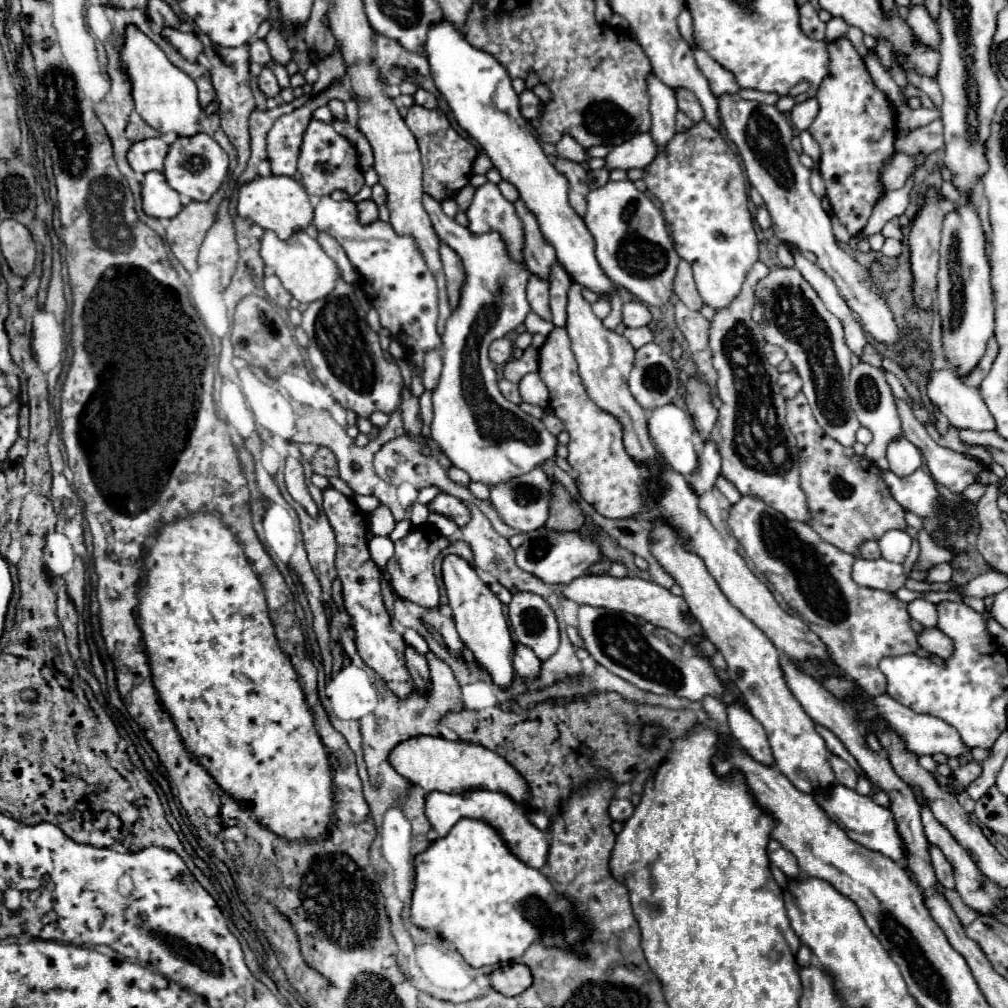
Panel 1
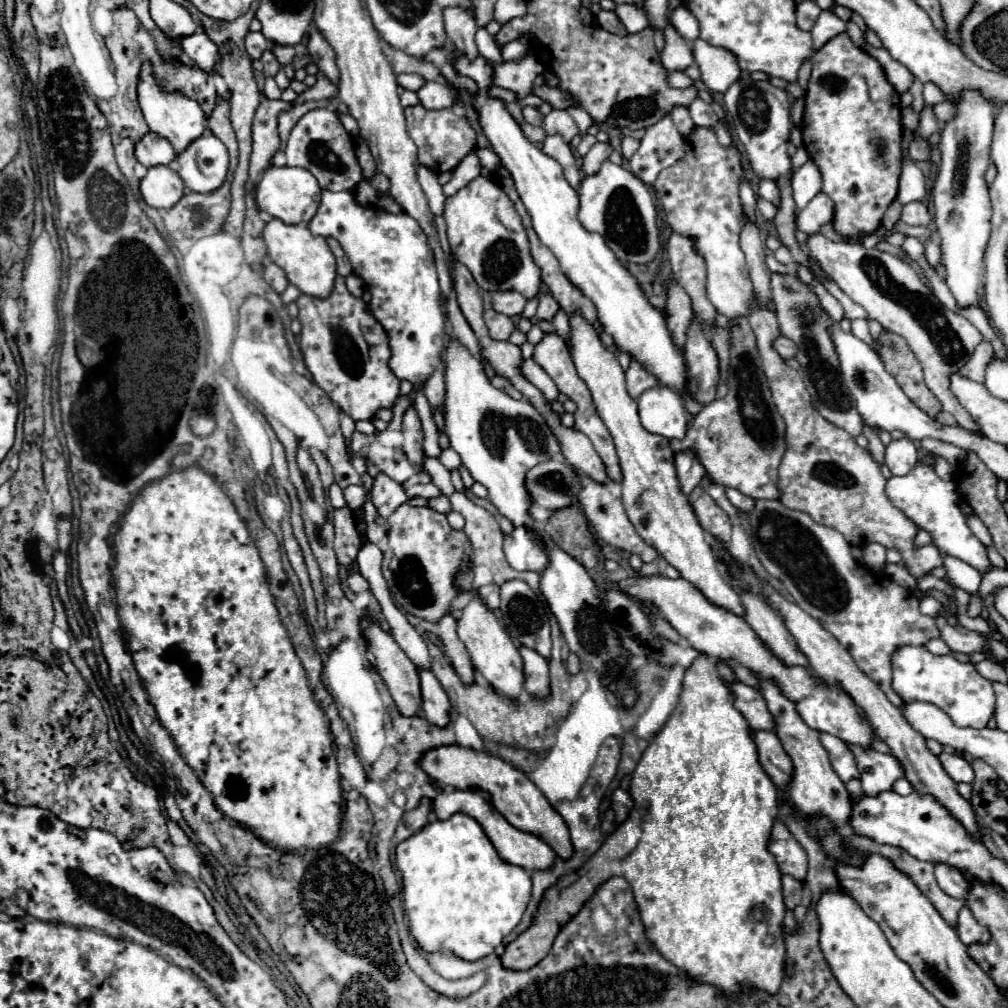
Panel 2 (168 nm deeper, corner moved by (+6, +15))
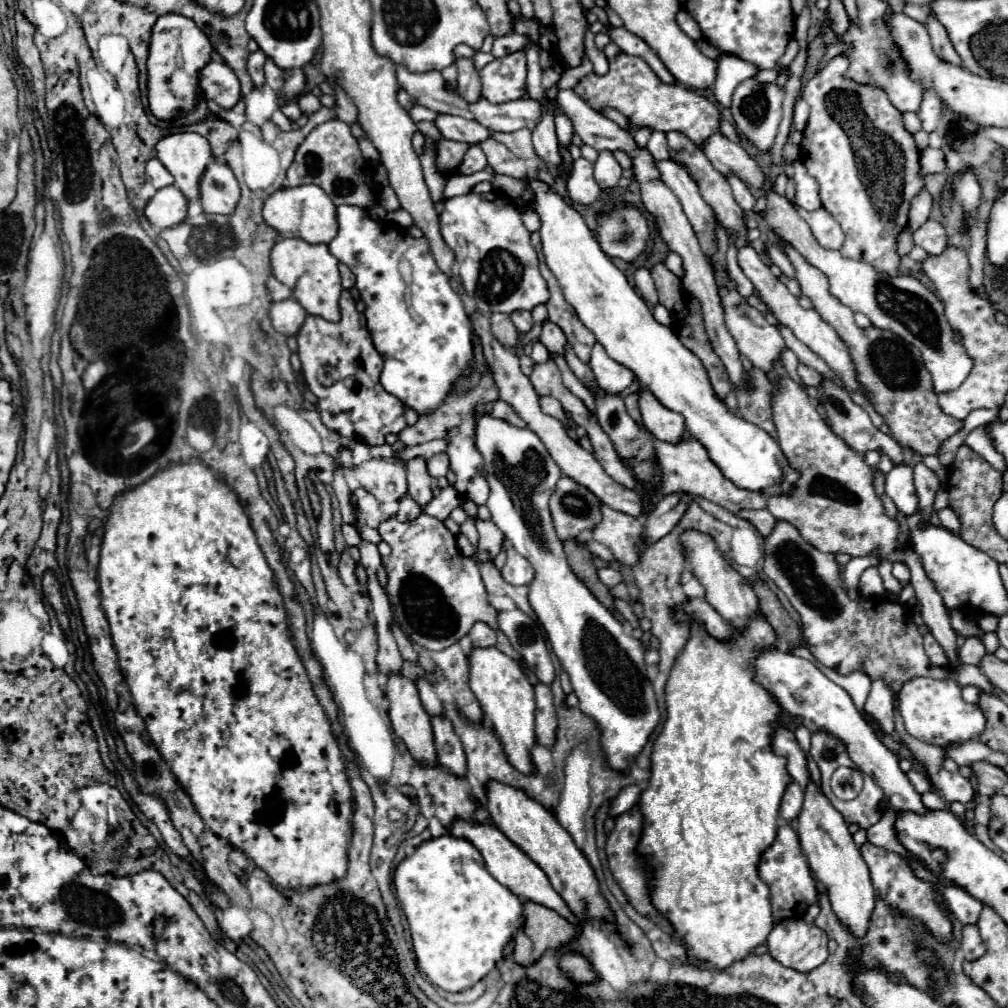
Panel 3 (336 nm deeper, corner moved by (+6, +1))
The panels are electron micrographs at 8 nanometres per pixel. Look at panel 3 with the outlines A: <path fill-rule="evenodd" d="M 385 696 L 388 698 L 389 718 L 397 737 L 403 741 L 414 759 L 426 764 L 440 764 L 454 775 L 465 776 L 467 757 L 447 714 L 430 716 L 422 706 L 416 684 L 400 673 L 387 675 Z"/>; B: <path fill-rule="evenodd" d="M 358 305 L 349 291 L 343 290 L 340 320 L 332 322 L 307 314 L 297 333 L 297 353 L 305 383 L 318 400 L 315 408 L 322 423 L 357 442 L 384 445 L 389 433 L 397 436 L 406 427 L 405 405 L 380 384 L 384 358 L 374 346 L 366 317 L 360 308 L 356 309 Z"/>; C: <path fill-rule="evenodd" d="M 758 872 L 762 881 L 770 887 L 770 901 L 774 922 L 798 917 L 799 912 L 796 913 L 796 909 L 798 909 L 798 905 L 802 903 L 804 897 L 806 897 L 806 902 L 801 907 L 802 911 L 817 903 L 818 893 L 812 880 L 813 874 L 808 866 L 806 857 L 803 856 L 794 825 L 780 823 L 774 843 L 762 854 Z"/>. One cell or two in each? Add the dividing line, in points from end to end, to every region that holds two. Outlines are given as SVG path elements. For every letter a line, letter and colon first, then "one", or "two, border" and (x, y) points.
A: two, border (431, 716), (430, 723), (437, 763)
B: one
C: one

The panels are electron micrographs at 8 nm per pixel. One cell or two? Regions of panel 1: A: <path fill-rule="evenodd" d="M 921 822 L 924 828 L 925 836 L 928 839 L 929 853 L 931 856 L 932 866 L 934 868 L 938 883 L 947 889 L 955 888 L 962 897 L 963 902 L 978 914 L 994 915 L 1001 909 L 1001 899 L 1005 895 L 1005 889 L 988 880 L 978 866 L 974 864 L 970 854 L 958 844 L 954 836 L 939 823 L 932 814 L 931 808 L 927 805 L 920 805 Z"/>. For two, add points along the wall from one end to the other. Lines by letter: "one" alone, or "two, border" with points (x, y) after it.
A: two, border (931, 845), (935, 845), (951, 865), (955, 887)

